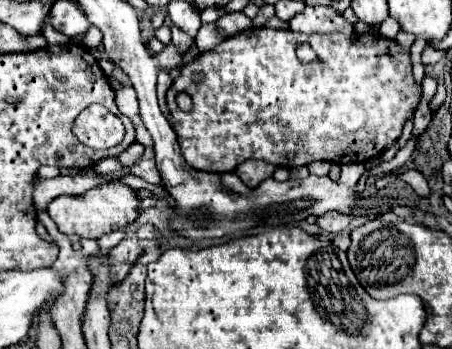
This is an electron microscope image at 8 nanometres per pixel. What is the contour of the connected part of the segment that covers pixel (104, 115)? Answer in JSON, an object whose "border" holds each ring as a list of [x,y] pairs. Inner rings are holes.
{"border":[[[92,104],[76,118],[74,134],[90,148],[112,148],[122,142],[124,124],[102,104]]]}

